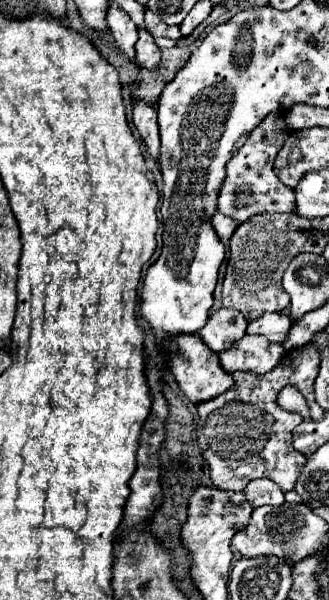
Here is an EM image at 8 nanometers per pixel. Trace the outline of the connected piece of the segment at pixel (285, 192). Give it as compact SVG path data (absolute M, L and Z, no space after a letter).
M271 112L265 116L265 120L251 132L249 140L239 148L239 152L229 160L227 164L227 176L219 190L217 210L239 224L249 220L255 214L275 214L275 212L293 212L295 208L295 196L293 190L281 184L273 172L273 160L275 154L281 150L283 142L289 136L289 128L285 124L285 118L281 112Z

